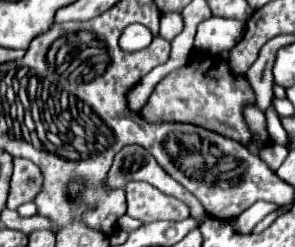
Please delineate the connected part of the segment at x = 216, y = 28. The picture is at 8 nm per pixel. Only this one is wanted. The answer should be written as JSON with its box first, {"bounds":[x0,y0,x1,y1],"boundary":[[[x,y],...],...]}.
{"bounds":[194,16,244,54],"boundary":[[[212,16],[198,26],[194,46],[204,54],[218,54],[230,50],[244,34],[244,22]]]}

